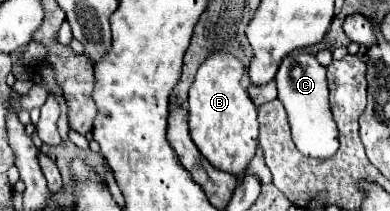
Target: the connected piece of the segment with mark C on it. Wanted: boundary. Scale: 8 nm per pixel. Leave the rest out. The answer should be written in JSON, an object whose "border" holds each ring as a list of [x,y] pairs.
{"border":[[[290,53],[282,59],[282,65],[276,73],[276,85],[278,85],[278,99],[282,101],[290,119],[292,139],[296,147],[310,157],[334,155],[338,149],[338,129],[332,119],[328,103],[326,67],[322,67],[314,55]]]}

